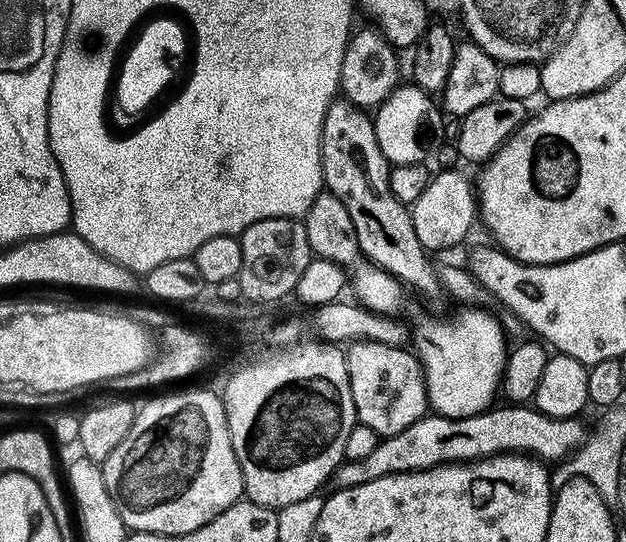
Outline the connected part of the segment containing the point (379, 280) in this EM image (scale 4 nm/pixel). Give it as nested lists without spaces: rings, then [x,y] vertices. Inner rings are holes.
[[[321,192],[310,204],[308,213],[303,215],[302,221],[306,228],[306,236],[310,236],[310,248],[313,255],[336,262],[350,271],[350,290],[356,293],[354,298],[359,305],[376,314],[391,316],[400,314],[399,310],[404,306],[405,287],[399,278],[378,268],[361,254],[358,236],[354,232],[354,224],[350,221],[350,212],[346,212],[338,196]]]

